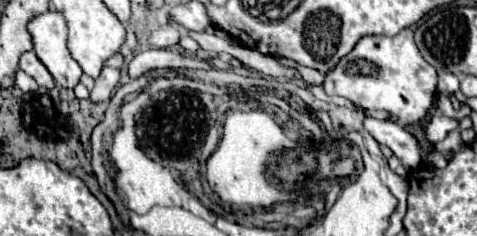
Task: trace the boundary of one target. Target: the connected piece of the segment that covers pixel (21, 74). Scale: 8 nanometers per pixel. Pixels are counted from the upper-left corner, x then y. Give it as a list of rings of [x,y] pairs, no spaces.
[[[17,71],[17,87],[23,91],[23,93],[29,93],[29,91],[37,91],[37,83],[33,77],[29,77],[25,71]]]

